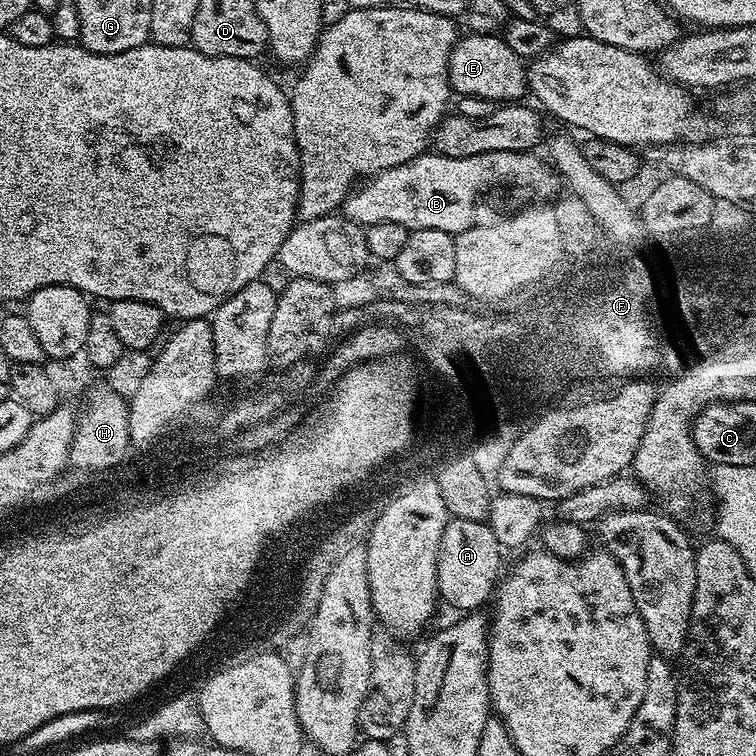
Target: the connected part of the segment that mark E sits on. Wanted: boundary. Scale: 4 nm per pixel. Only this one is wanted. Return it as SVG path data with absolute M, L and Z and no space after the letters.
M464 34L459 37L450 54L448 84L457 97L473 96L497 102L516 102L523 92L529 91L528 69L510 46L499 35L473 36Z

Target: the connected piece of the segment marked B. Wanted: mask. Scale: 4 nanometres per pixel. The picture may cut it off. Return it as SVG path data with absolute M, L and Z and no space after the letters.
M428 150L410 162L402 162L402 166L382 170L376 176L365 179L359 187L349 192L343 202L342 212L349 220L361 226L378 222L398 222L398 226L406 226L409 230L442 230L457 234L477 223L476 195L487 188L500 188L503 184L509 184L510 187L524 192L528 202L544 202L555 197L557 173L543 159L541 160L532 152L491 152L474 154L470 158L450 158Z

